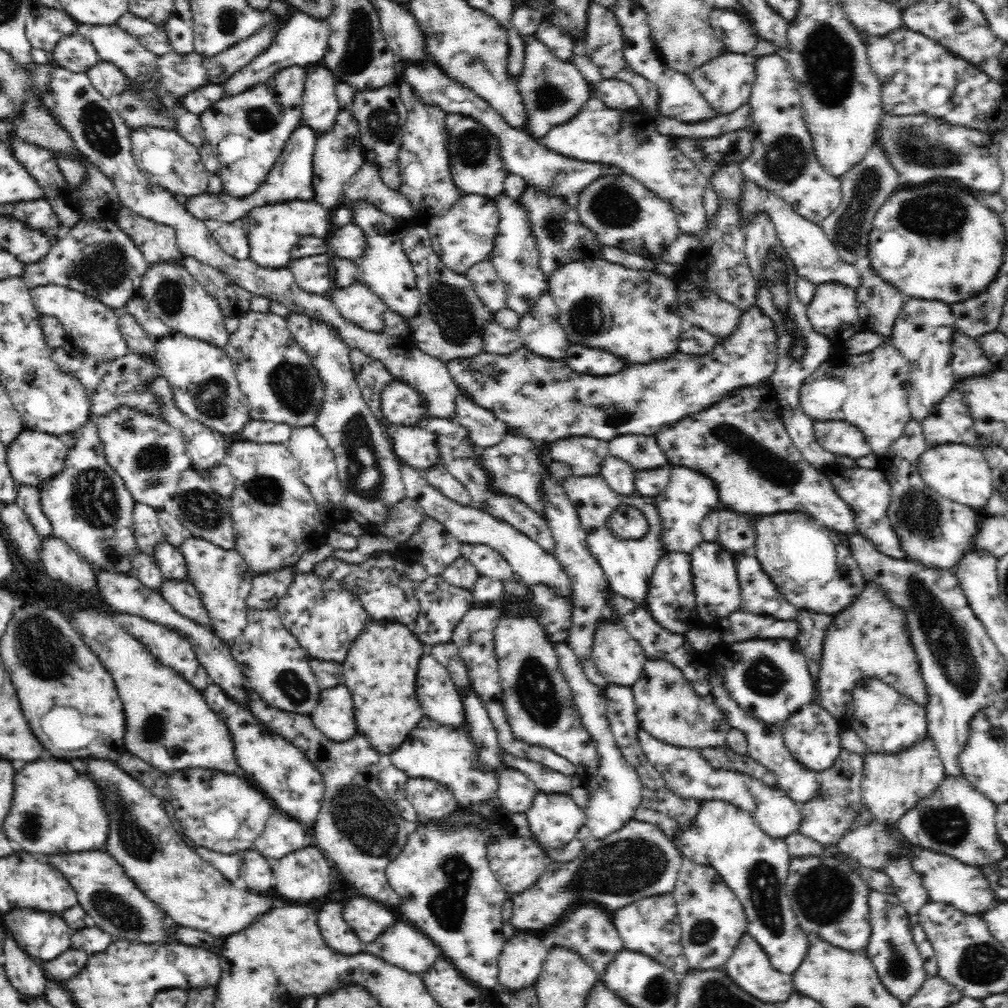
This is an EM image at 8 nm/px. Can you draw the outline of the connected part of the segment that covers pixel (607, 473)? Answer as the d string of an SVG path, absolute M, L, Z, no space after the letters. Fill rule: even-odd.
M610 454L601 462L599 474L615 492L624 496L638 494L635 488L635 470L630 463Z

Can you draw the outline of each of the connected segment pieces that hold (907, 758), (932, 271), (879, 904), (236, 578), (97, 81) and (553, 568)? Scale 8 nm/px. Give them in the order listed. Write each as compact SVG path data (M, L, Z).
M926 736L920 742L896 752L882 754L868 752L862 768L861 799L874 820L889 826L891 832L899 828L898 820L912 810L919 800L930 796L945 778L944 765L933 740Z
M952 186L894 191L878 209L867 256L873 271L915 299L957 303L982 292L1002 264L1006 232L999 214Z
M870 891L868 898L869 921L871 924L870 942L865 952L876 967L882 985L907 1004L909 998L924 984L929 977L925 972L925 960L919 953L911 931L910 915L902 907L895 893L884 894Z
M190 536L180 547L186 559L187 580L196 587L202 597L212 619L212 632L224 642L234 641L246 628L248 612L246 599L250 594L255 572L238 551L222 549L206 539Z
M99 60L86 72L94 88L109 99L127 89L128 79L118 66L104 60Z
M402 462L400 467L403 483L405 484L406 497L416 500L427 516L431 516L442 523L450 534L454 535L462 544L485 544L500 553L512 567L513 573L520 576L526 586L548 585L556 589L558 595L568 597L573 601L571 582L556 557L542 548L529 536L522 534L508 522L488 514L486 511L472 506L464 506L441 494L437 488L428 484L422 477L421 470Z

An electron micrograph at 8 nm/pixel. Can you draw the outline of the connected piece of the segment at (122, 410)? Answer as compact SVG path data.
M120 405L95 417L95 421L106 461L122 477L135 503L166 510L178 490L180 473L194 468L182 432L162 419L128 405Z

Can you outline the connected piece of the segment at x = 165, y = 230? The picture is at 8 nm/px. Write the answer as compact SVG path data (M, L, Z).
M131 208L118 210L115 223L132 237L132 241L150 264L158 262L180 262L184 255L179 250L176 230L165 224L158 224L136 214Z

